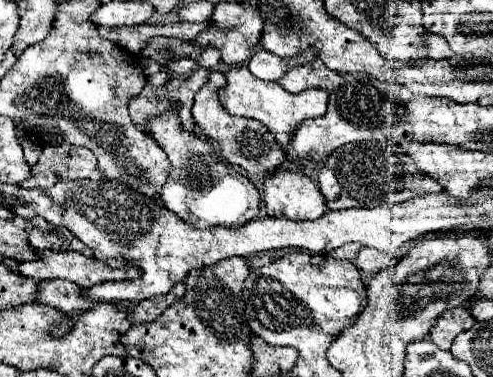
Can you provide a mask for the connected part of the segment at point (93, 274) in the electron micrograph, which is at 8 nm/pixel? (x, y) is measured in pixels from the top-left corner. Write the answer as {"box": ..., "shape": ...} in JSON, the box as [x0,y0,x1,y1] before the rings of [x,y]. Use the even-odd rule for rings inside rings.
{"box":[17,250,139,288],"shape":[[[41,250],[37,252],[37,260],[21,262],[17,266],[17,272],[21,276],[31,276],[35,280],[45,278],[63,278],[71,280],[81,288],[91,288],[101,282],[109,280],[133,280],[139,276],[137,268],[121,268],[113,270],[105,262],[99,262],[95,258],[87,258],[79,252],[53,252],[53,250]]]}

